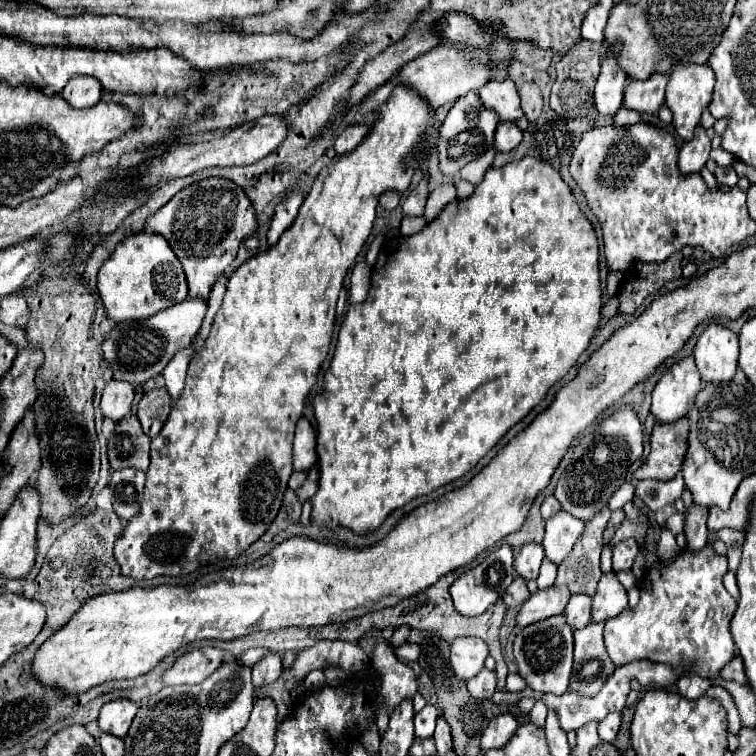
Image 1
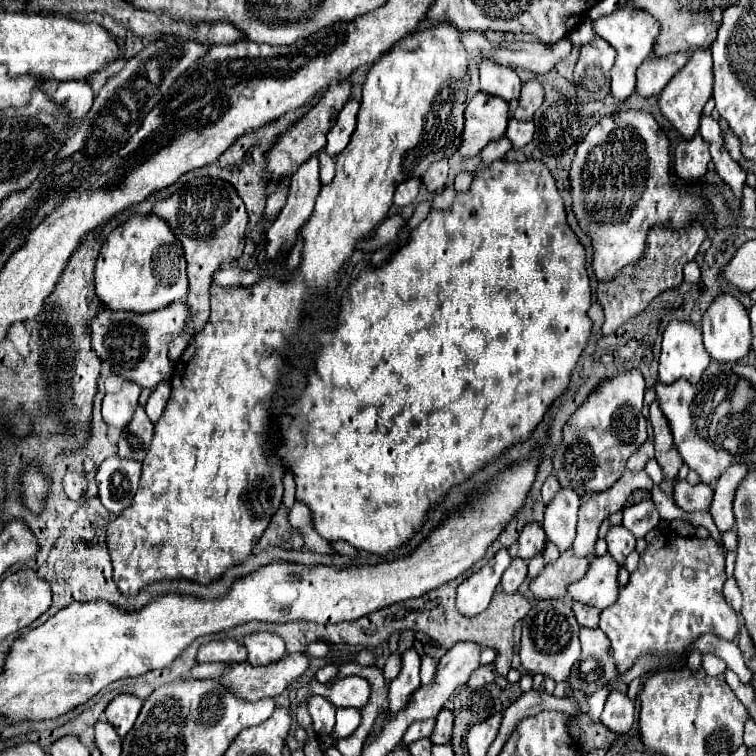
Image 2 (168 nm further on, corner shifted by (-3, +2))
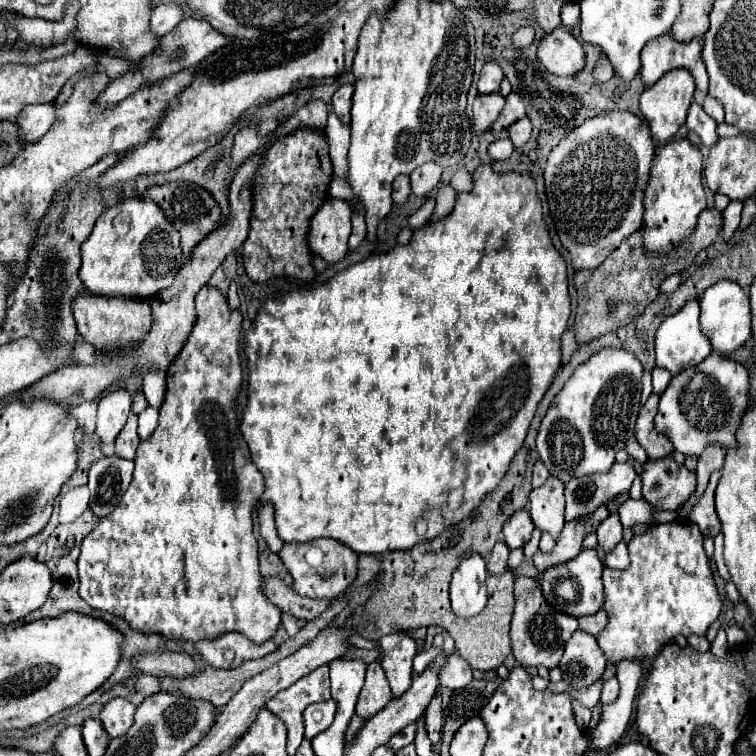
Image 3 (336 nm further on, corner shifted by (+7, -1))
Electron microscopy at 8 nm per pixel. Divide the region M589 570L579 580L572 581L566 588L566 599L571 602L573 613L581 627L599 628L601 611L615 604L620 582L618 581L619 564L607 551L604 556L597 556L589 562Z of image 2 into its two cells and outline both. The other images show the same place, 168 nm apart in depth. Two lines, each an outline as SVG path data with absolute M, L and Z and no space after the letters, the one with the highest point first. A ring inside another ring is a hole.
M607 551L604 556L597 556L589 562L589 570L579 580L572 581L566 588L566 599L572 603L582 603L599 609L615 604L620 582L618 581L619 564Z
M572 603L573 613L581 627L599 628L601 611L599 609L587 606L582 603Z

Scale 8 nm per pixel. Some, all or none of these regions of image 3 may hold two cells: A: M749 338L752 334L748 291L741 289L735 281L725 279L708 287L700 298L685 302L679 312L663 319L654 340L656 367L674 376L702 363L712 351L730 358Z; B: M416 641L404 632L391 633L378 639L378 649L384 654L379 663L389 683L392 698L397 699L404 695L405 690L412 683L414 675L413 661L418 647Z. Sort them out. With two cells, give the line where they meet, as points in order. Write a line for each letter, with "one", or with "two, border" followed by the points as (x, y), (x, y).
A: two, border (698, 299), (699, 328), (706, 336), (712, 350)
B: one

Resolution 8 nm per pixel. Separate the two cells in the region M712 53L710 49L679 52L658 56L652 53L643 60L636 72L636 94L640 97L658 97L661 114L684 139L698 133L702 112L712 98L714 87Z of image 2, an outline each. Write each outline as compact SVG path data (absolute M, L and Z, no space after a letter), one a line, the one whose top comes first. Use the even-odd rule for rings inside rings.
M710 49L692 51L690 60L665 85L658 95L661 114L684 139L690 139L698 133L702 112L707 100L712 98L714 87L712 53Z
M692 51L658 56L652 53L643 60L636 72L636 94L640 97L658 97L675 76L690 60Z

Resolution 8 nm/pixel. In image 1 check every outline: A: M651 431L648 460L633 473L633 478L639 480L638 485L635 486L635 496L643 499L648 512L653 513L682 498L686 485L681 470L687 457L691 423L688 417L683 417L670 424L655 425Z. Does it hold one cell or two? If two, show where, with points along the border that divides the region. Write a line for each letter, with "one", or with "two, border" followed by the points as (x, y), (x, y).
A: two, border (680, 473), (667, 480), (652, 480), (650, 478), (639, 480)

